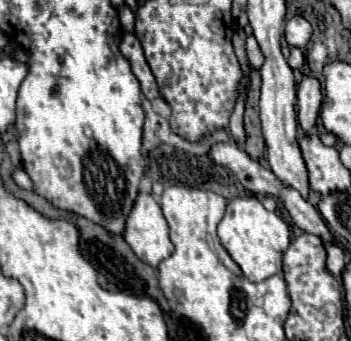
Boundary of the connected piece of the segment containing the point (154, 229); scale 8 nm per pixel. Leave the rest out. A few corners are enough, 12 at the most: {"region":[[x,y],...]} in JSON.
{"region":[[139,194],[123,234],[135,256],[157,268],[173,254],[159,202]]}

